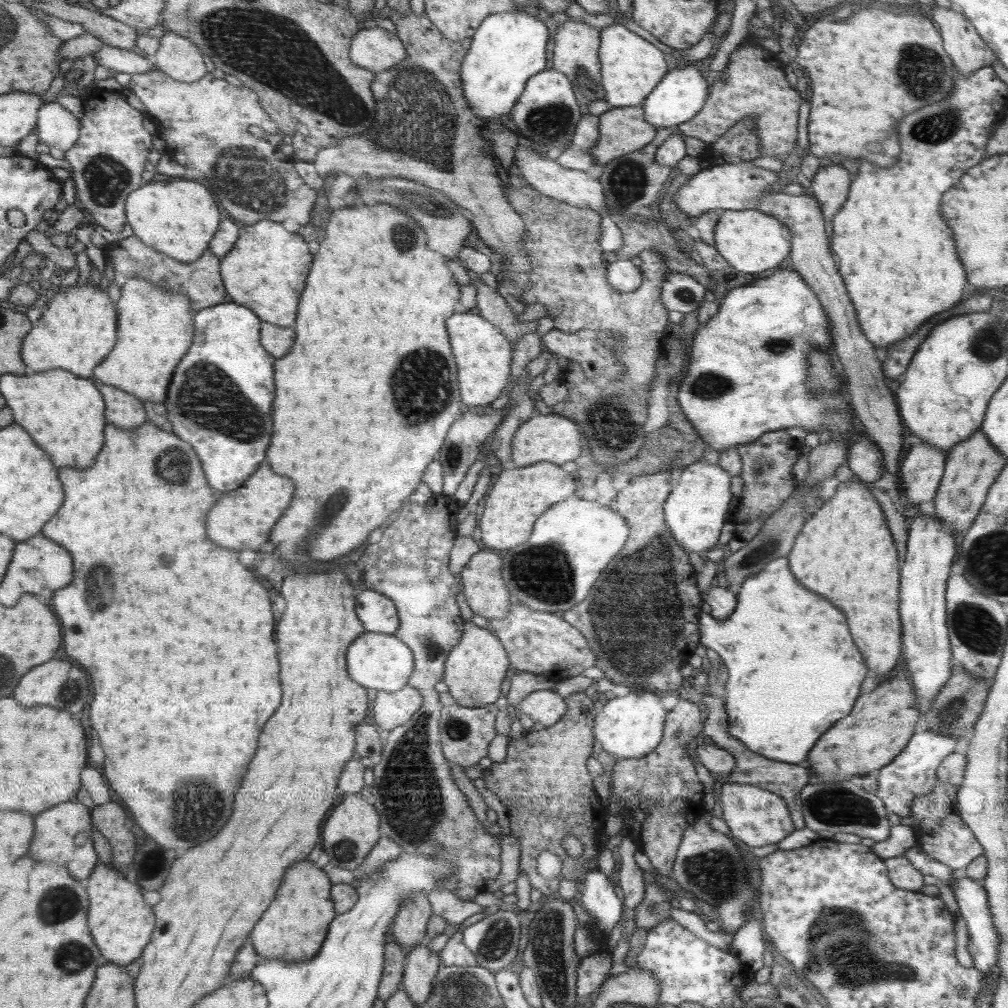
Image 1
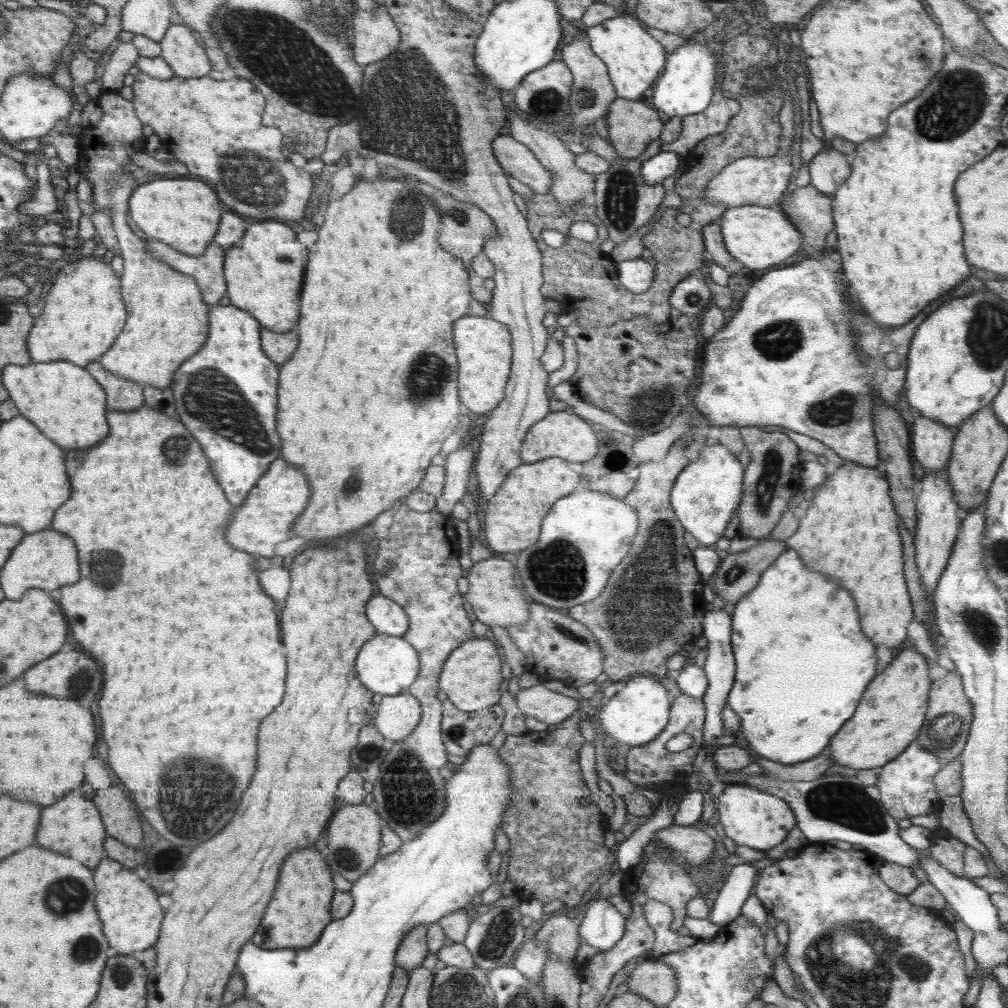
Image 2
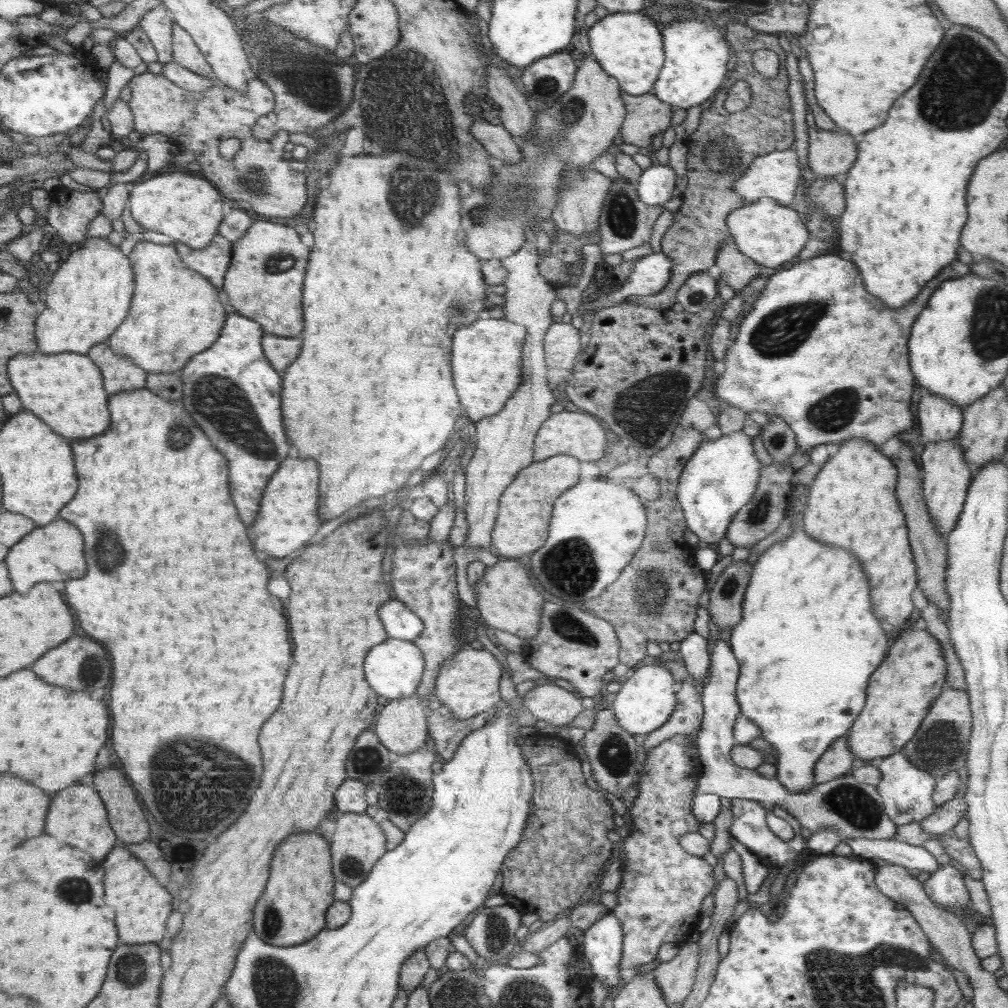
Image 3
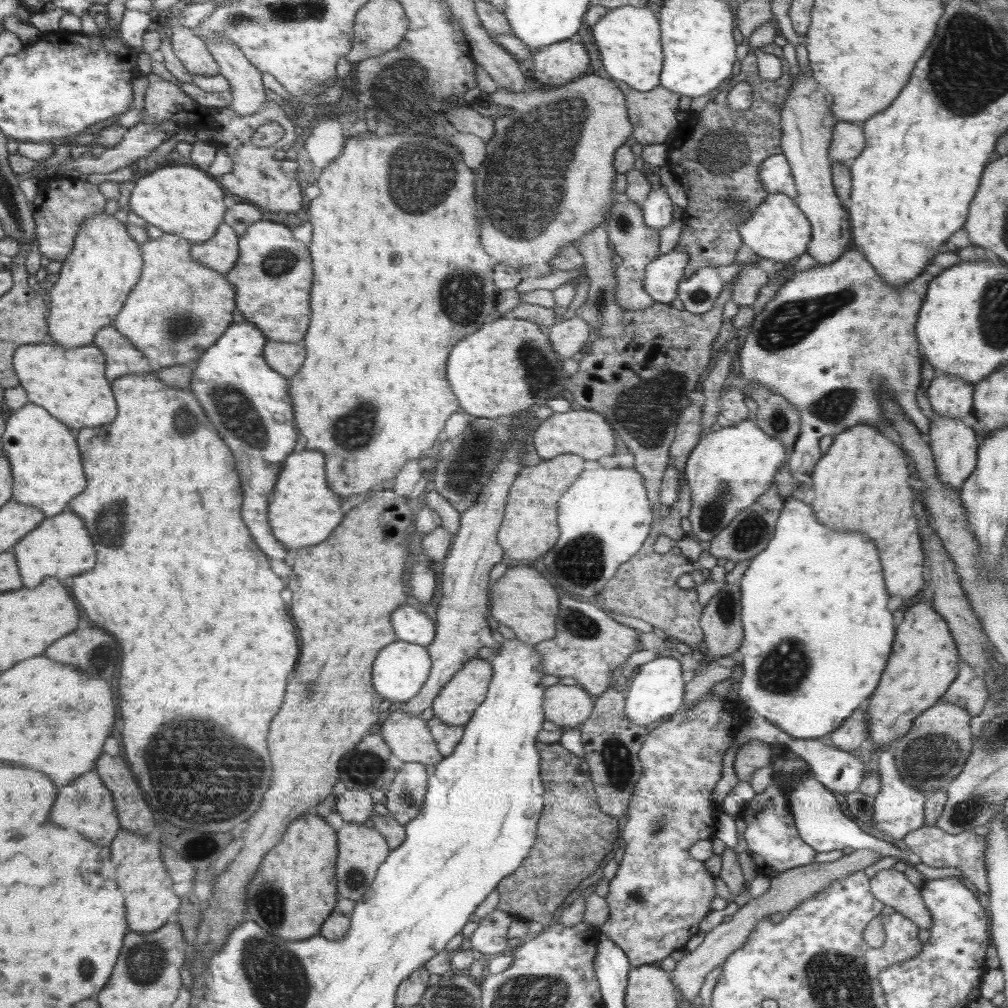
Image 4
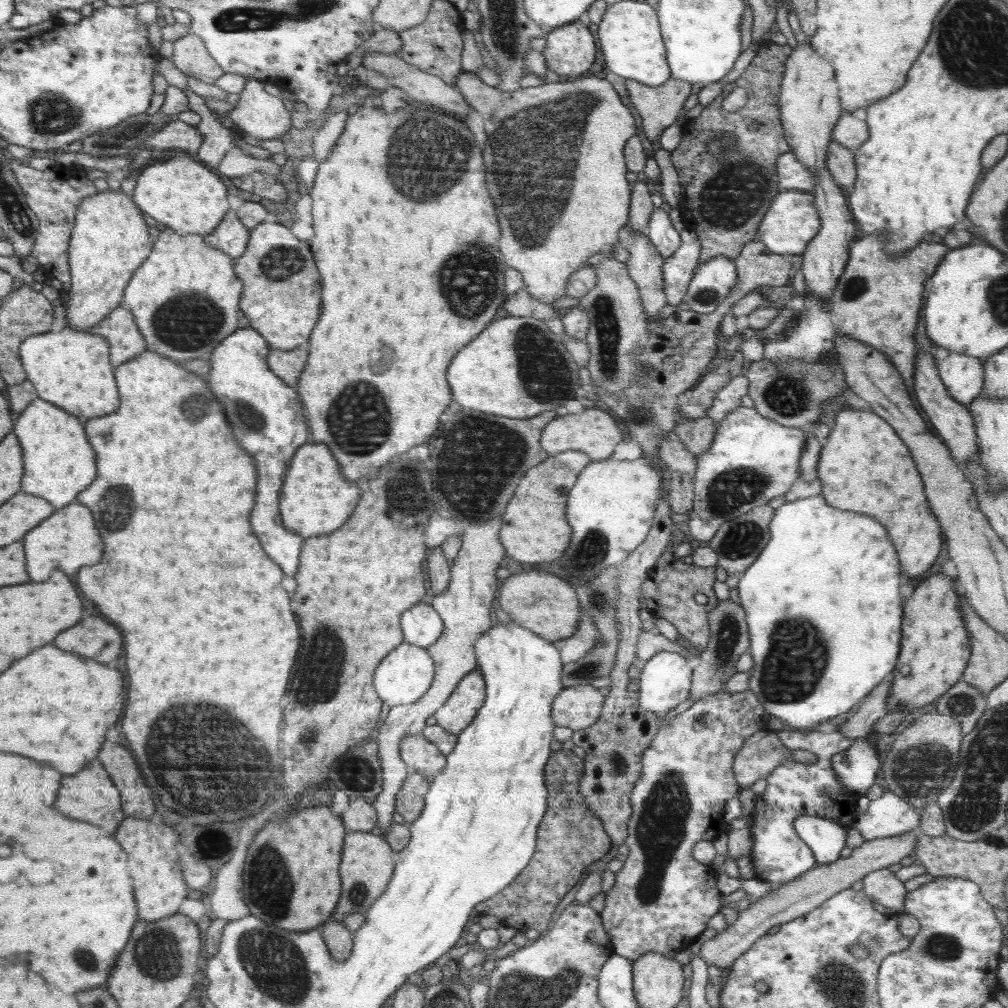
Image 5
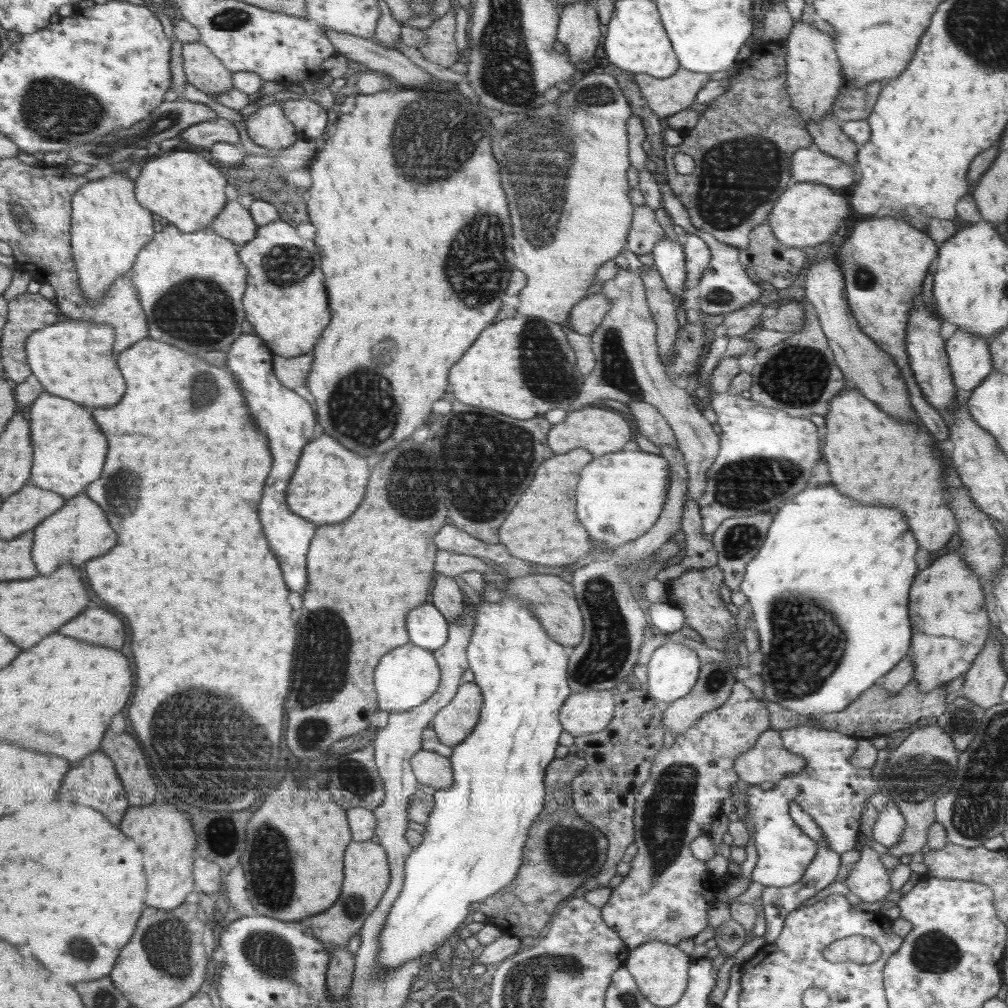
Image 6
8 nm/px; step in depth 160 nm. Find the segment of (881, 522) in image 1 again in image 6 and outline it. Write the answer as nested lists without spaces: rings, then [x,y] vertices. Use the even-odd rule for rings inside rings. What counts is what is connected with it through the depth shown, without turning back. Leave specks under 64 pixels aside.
[[[844,389],[830,402],[825,416],[826,442],[821,449],[830,467],[832,482],[840,492],[848,492],[860,504],[886,504],[902,510],[908,520],[920,549],[936,552],[944,547],[957,530],[957,522],[953,510],[949,507],[949,494],[945,491],[945,464],[939,459],[935,449],[939,442],[927,431],[916,428],[908,422],[898,422],[892,416],[886,416],[876,403],[868,400],[858,389]]]

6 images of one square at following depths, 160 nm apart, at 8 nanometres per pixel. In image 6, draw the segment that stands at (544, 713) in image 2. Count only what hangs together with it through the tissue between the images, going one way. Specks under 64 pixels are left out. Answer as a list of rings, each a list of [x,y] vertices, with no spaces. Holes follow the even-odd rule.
[[[609,690],[571,693],[559,713],[564,732],[578,737],[604,730],[614,718],[614,693]]]

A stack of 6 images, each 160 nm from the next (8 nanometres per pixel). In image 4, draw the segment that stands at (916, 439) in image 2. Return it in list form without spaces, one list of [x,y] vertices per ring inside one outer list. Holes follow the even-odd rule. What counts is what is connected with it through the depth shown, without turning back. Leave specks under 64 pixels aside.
[[[937,374],[927,391],[931,407],[937,415],[962,419],[973,410],[974,386],[960,377]]]

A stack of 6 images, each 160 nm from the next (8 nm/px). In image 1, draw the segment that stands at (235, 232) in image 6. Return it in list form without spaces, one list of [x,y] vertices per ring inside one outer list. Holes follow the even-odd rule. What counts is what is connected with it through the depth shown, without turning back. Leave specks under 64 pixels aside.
[[[134,235],[119,242],[107,243],[102,250],[106,251],[106,261],[110,260],[114,266],[116,284],[120,288],[129,278],[146,278],[147,281],[153,282],[164,290],[186,293],[195,312],[215,307],[222,303],[226,296],[222,261],[211,250],[204,251],[203,256],[194,263],[185,263],[144,244]]]

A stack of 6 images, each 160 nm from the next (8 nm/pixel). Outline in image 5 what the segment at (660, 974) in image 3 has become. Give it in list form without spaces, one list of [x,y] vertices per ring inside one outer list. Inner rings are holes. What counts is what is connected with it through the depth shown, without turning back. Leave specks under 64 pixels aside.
[[[919,830],[898,835],[892,840],[874,839],[866,841],[860,848],[854,849],[851,856],[840,857],[830,864],[818,864],[808,872],[786,884],[774,886],[773,890],[762,898],[756,898],[754,903],[739,913],[736,921],[715,937],[705,941],[701,947],[702,957],[707,964],[715,964],[717,967],[728,969],[733,962],[744,954],[760,937],[767,934],[772,926],[794,920],[808,914],[812,909],[818,908],[825,900],[834,896],[837,892],[851,888],[854,882],[864,878],[869,872],[887,868],[896,864],[902,858],[914,853],[914,845],[918,838]]]

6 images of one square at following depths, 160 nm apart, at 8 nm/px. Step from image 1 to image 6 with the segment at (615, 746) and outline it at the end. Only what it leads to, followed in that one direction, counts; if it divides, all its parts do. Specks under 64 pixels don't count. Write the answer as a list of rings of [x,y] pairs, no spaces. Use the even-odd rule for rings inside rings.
[[[668,642],[656,648],[647,664],[648,696],[668,704],[686,696],[698,680],[701,665],[697,653],[684,644]]]

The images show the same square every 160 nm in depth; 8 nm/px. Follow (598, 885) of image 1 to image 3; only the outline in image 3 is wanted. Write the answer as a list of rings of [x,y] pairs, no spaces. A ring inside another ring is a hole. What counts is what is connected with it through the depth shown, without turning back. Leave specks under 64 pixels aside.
[[[610,911],[583,933],[582,953],[590,962],[595,980],[608,989],[623,984],[619,967],[622,943],[623,928]]]

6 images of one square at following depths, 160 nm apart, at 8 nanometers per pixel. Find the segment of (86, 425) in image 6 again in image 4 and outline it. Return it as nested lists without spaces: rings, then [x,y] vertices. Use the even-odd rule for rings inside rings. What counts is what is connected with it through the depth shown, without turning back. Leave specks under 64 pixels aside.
[[[29,402],[12,412],[4,432],[3,447],[14,474],[15,501],[39,508],[46,518],[68,510],[70,500],[86,490],[77,432],[43,406]]]

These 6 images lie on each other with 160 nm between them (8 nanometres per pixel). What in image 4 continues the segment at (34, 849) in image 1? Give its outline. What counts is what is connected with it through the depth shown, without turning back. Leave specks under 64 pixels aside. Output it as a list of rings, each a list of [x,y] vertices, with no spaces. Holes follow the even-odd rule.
[[[88,772],[88,776],[80,776],[80,780],[76,780],[76,784],[68,784],[68,788],[62,788],[58,792],[58,798],[50,812],[50,820],[62,828],[72,828],[72,830],[88,836],[94,844],[106,846],[120,832],[119,815],[116,814],[118,809],[114,804],[114,797],[107,785],[103,783],[99,773]]]

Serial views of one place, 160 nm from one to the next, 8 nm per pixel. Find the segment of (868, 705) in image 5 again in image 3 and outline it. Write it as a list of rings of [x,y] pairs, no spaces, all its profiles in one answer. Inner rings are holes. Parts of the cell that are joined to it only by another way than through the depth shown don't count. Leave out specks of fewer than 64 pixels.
[[[848,732],[836,739],[834,743],[829,744],[824,754],[814,765],[815,784],[834,780],[852,771],[852,762],[854,762],[855,756],[850,752],[847,735]]]

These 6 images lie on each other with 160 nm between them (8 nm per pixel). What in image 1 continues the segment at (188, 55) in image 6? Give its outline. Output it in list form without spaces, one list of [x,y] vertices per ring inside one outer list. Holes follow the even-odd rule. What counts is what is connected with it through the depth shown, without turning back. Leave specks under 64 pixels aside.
[[[168,31],[160,38],[154,58],[156,68],[174,80],[191,83],[209,73],[199,48],[188,37],[175,32]]]

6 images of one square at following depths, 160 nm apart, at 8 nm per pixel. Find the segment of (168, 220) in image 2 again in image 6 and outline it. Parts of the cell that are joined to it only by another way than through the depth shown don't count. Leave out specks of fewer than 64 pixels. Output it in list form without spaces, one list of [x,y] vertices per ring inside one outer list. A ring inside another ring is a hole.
[[[172,150],[158,154],[158,158],[141,162],[142,171],[136,179],[136,200],[169,220],[181,232],[192,233],[210,227],[226,206],[226,178],[222,172],[194,152]]]

